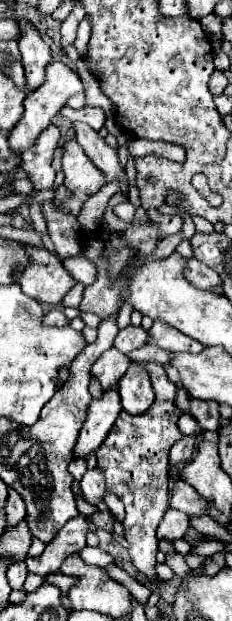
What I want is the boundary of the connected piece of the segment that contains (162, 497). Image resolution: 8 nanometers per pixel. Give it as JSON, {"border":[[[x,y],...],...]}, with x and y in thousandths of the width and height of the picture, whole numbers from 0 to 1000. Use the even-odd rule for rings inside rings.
{"border":[[[612,583],[612,589],[621,596],[638,596],[655,609],[672,644],[621,667],[569,670],[534,660],[517,663],[500,683],[448,709],[448,718],[431,718],[431,725],[414,728],[414,750],[457,767],[457,789],[474,795],[500,795],[543,815],[543,834],[526,844],[543,853],[552,889],[578,911],[638,931],[672,931],[672,850],[707,824],[724,821],[724,728],[741,715],[759,715],[784,705],[784,696],[759,686],[776,670],[776,660],[750,651],[767,628],[759,618],[724,612],[707,589],[629,583]]]}

